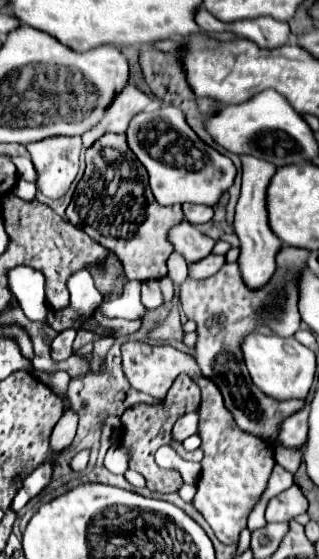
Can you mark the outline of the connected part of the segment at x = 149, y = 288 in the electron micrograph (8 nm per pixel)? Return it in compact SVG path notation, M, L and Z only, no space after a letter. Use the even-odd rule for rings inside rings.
M151 280L151 282L143 284L143 288L141 288L141 300L143 300L145 308L149 308L149 310L153 310L153 308L157 308L157 306L163 304L157 280Z

